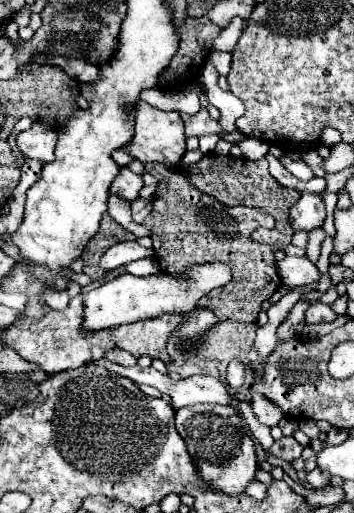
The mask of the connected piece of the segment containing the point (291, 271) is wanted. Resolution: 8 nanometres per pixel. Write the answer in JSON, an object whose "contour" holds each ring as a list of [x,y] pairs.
{"contour":[[[286,256],[282,260],[276,262],[276,272],[282,278],[282,284],[294,288],[294,286],[302,286],[302,284],[310,284],[316,282],[320,278],[318,268],[304,256]]]}

